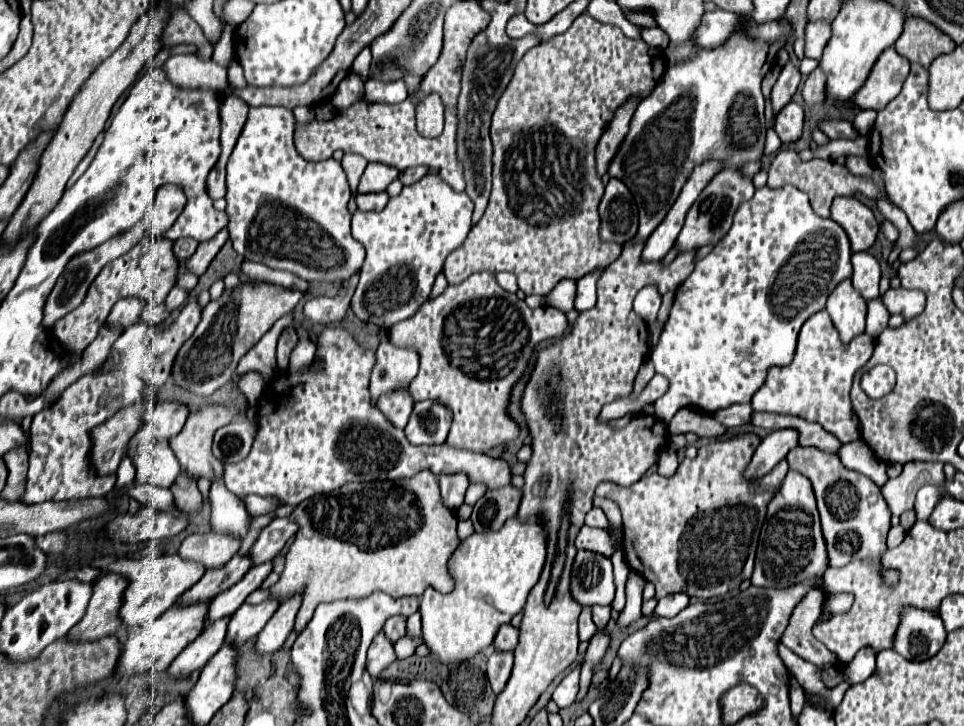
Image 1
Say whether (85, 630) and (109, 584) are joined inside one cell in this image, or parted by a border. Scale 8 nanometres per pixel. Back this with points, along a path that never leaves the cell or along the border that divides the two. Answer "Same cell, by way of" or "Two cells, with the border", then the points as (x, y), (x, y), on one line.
Same cell, by way of (91, 610)

